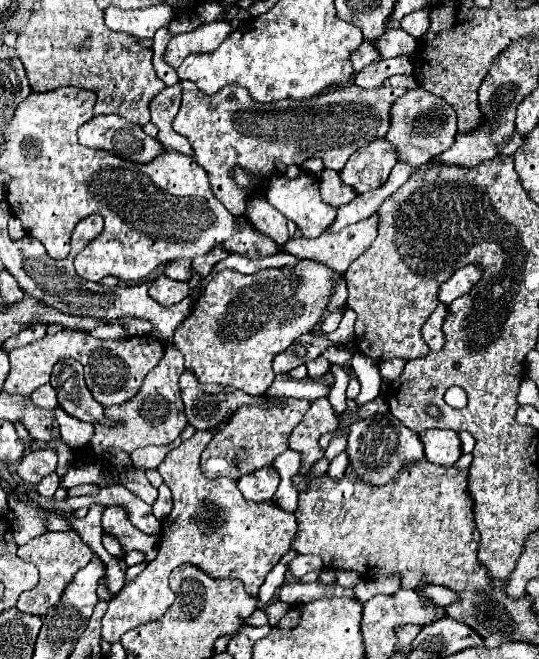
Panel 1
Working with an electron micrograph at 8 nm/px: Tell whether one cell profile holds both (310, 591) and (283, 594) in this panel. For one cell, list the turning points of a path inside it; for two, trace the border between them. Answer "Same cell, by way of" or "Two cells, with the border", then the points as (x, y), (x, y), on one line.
Same cell, by way of (297, 592)

